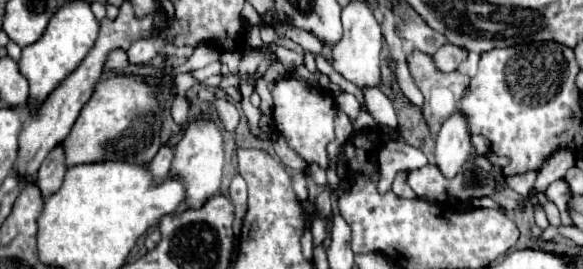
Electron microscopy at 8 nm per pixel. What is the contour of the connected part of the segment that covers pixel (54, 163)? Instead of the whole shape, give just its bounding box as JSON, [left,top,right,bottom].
[35,145,67,199]

